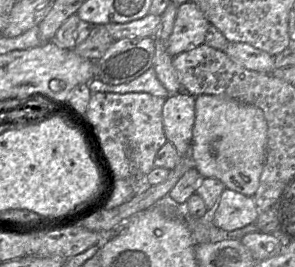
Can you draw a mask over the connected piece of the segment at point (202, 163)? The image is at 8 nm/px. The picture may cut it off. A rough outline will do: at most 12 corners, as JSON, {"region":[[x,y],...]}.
{"region":[[195,97],[190,160],[202,178],[252,197],[263,111]]}

